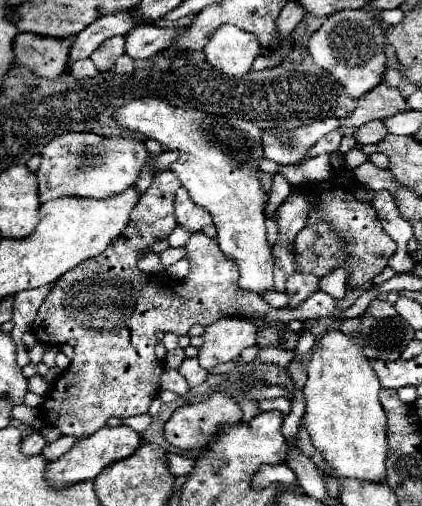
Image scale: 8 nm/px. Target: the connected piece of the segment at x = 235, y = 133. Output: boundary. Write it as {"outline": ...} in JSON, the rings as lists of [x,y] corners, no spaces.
{"outline":[[[132,98],[114,110],[112,120],[120,128],[158,140],[164,152],[180,152],[170,172],[180,178],[190,198],[212,214],[218,230],[218,246],[240,270],[240,288],[258,294],[262,290],[272,290],[274,260],[264,224],[264,204],[268,196],[258,178],[260,162],[264,160],[262,130],[244,118],[224,118],[192,108],[178,108],[162,98]]]}

